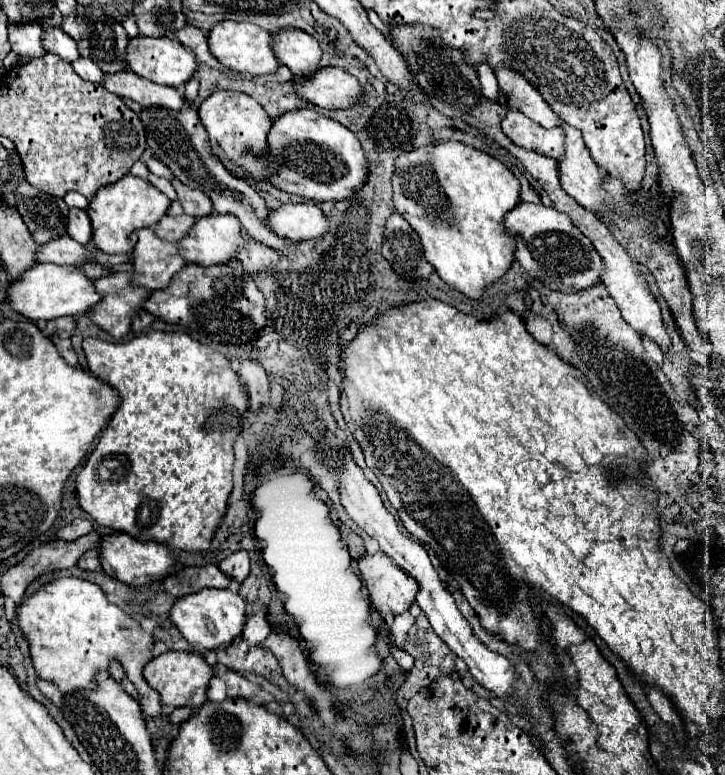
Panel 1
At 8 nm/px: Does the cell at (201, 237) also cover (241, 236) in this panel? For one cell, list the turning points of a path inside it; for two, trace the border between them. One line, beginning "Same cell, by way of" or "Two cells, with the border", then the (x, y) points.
Same cell, by way of (221, 243)

